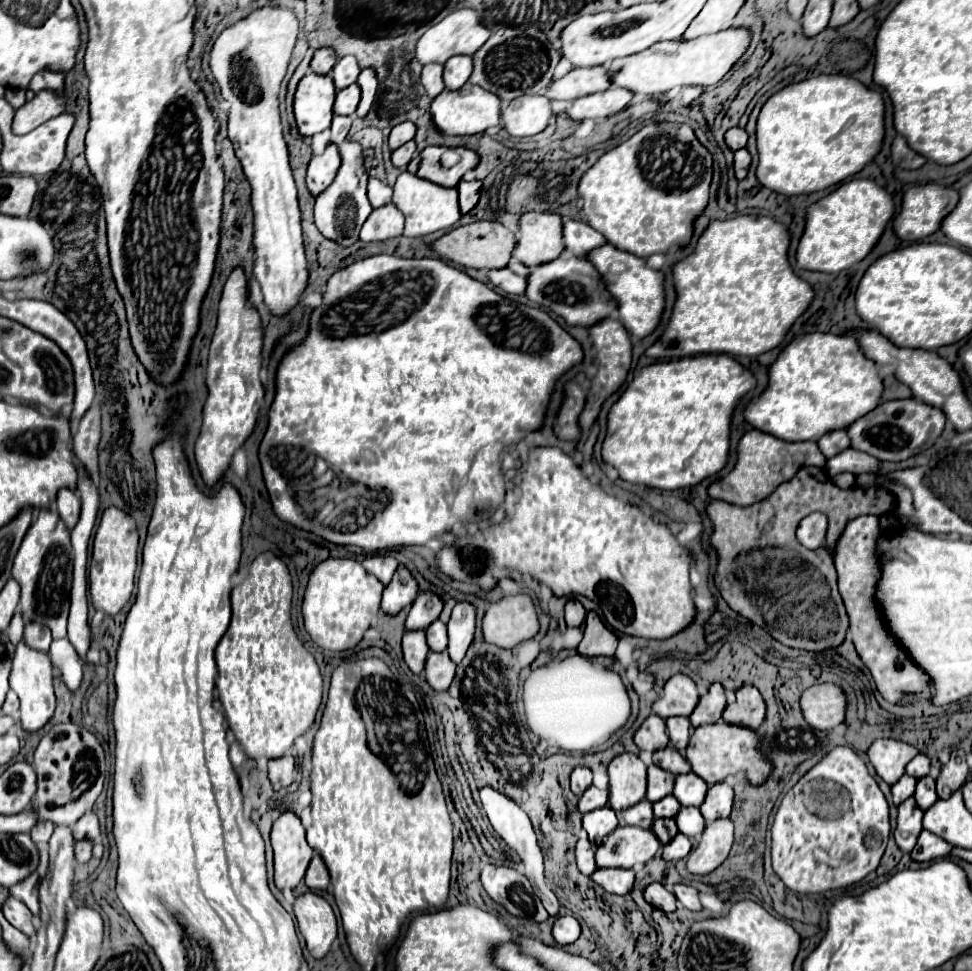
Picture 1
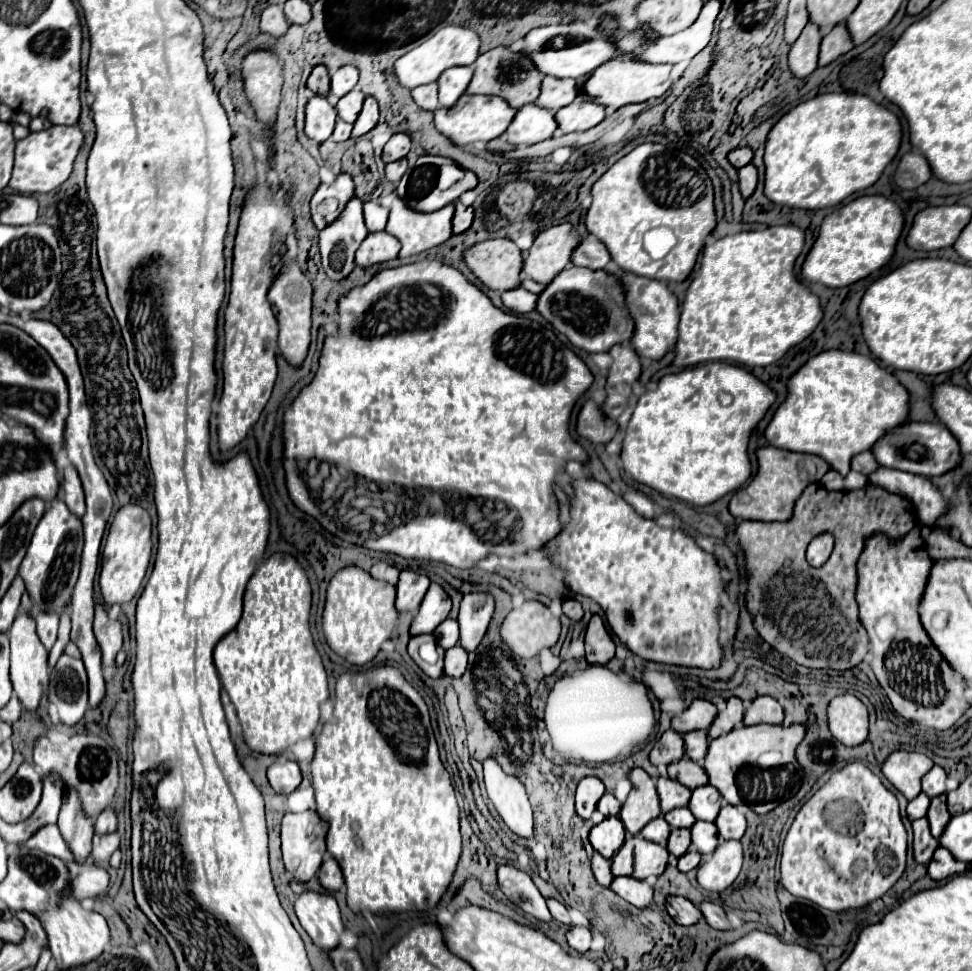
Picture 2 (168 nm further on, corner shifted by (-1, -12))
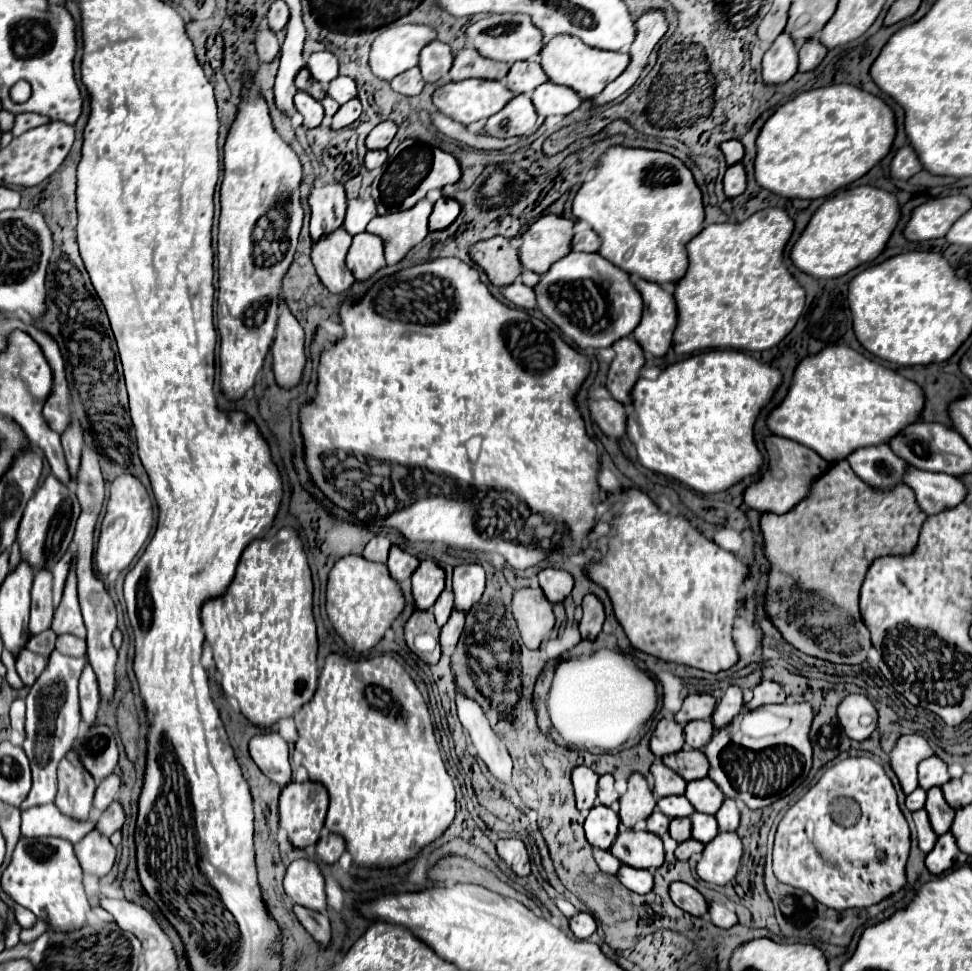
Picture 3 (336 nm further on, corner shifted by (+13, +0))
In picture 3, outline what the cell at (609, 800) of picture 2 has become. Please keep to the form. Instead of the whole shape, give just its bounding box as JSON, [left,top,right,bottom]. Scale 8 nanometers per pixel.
[598,775,620,805]

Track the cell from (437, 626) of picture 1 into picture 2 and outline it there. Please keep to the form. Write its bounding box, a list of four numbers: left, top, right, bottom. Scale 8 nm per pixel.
[434,619,458,651]

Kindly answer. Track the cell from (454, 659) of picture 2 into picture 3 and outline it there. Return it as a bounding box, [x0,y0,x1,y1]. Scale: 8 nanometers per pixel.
[440,609,466,649]

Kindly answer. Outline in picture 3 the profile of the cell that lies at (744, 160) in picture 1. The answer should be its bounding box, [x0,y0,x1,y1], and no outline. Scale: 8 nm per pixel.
[724,163,746,197]

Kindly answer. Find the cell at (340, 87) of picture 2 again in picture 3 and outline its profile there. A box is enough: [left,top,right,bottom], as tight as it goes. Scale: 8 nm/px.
[308,51,338,83]

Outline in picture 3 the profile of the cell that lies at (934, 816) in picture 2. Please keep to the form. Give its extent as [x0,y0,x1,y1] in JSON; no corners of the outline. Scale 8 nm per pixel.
[926,787,954,835]

